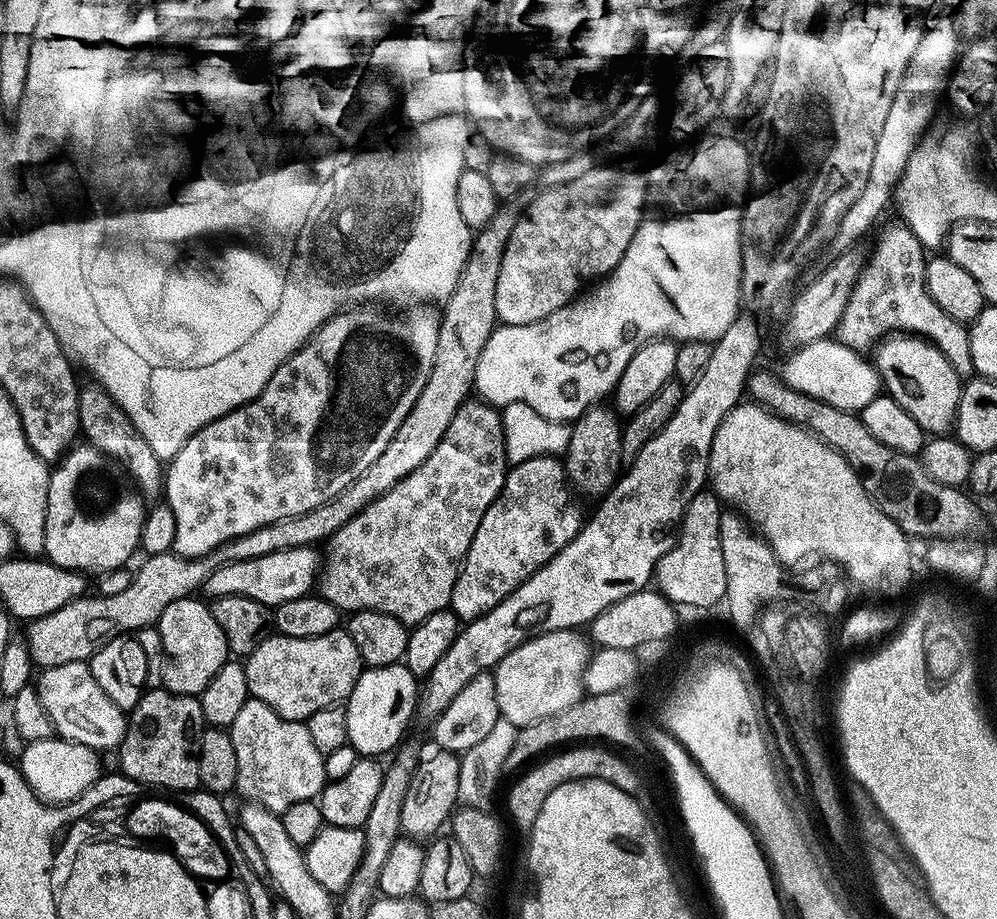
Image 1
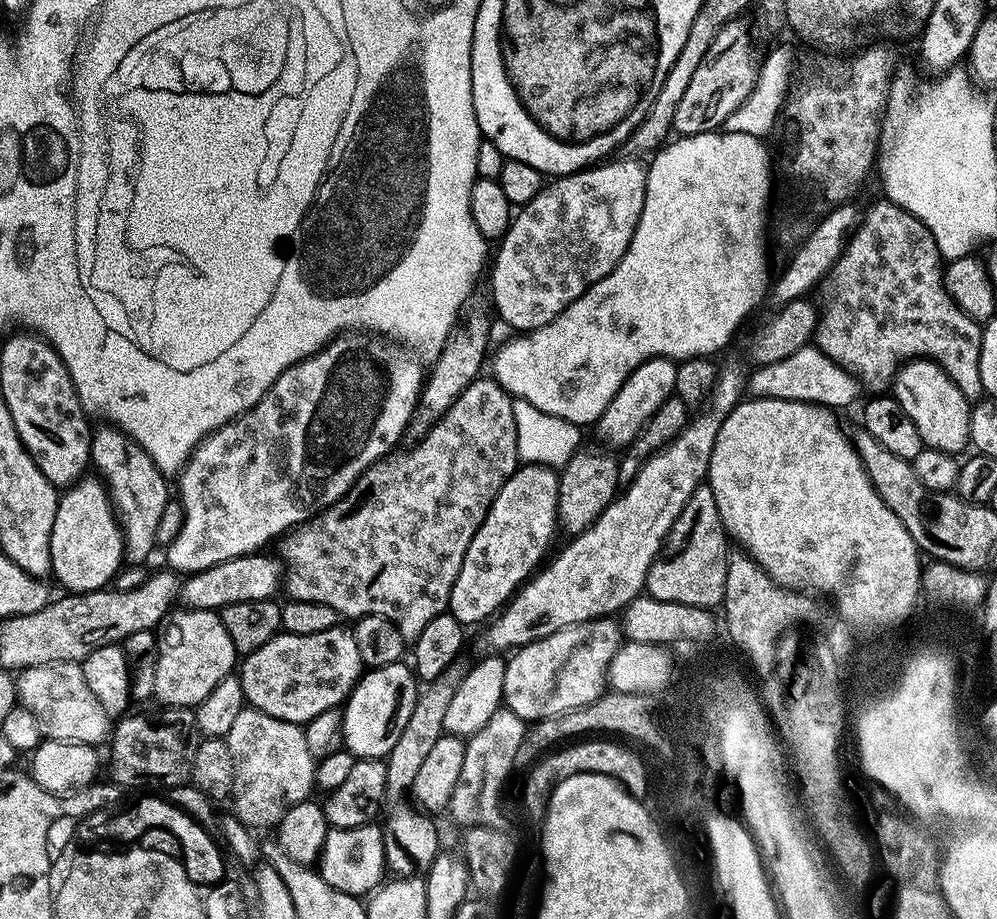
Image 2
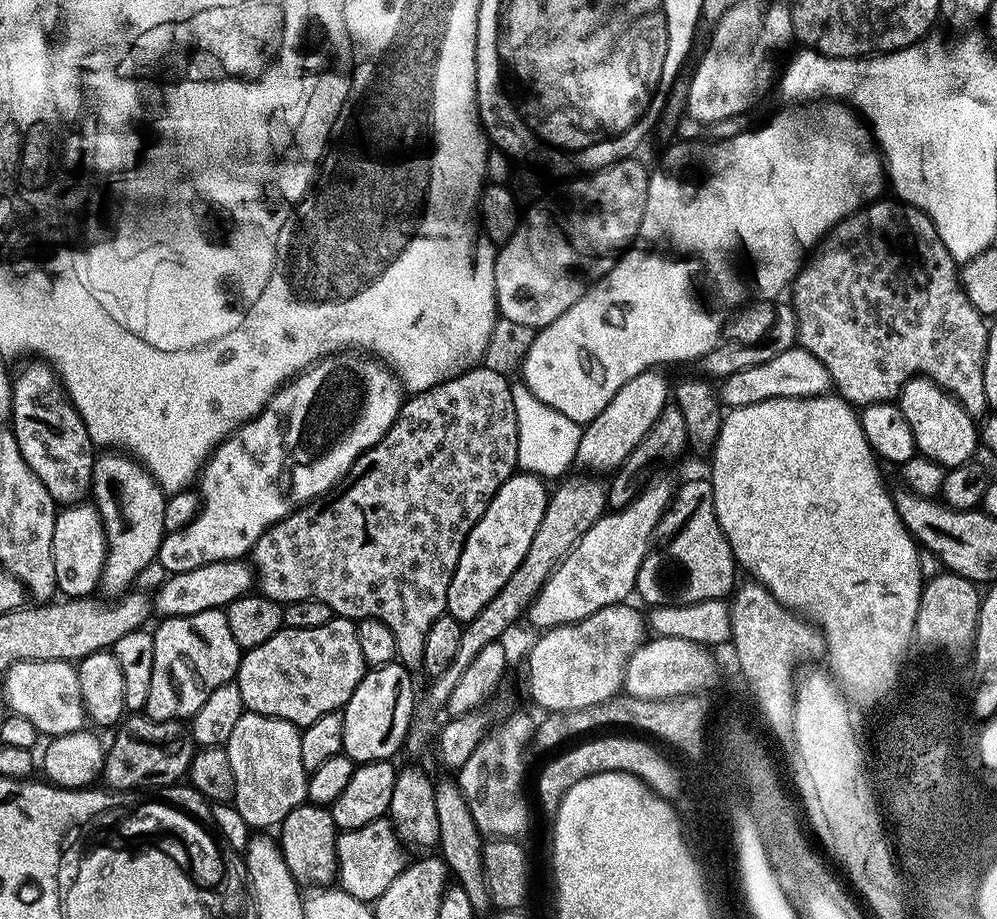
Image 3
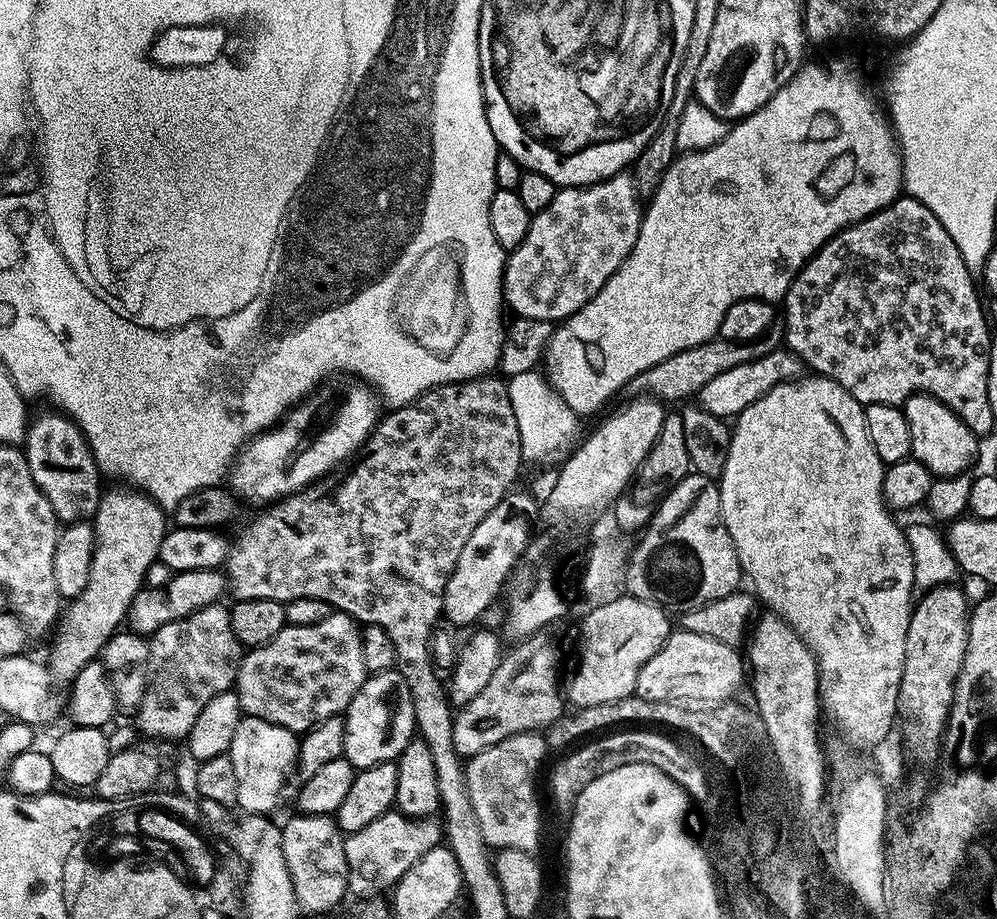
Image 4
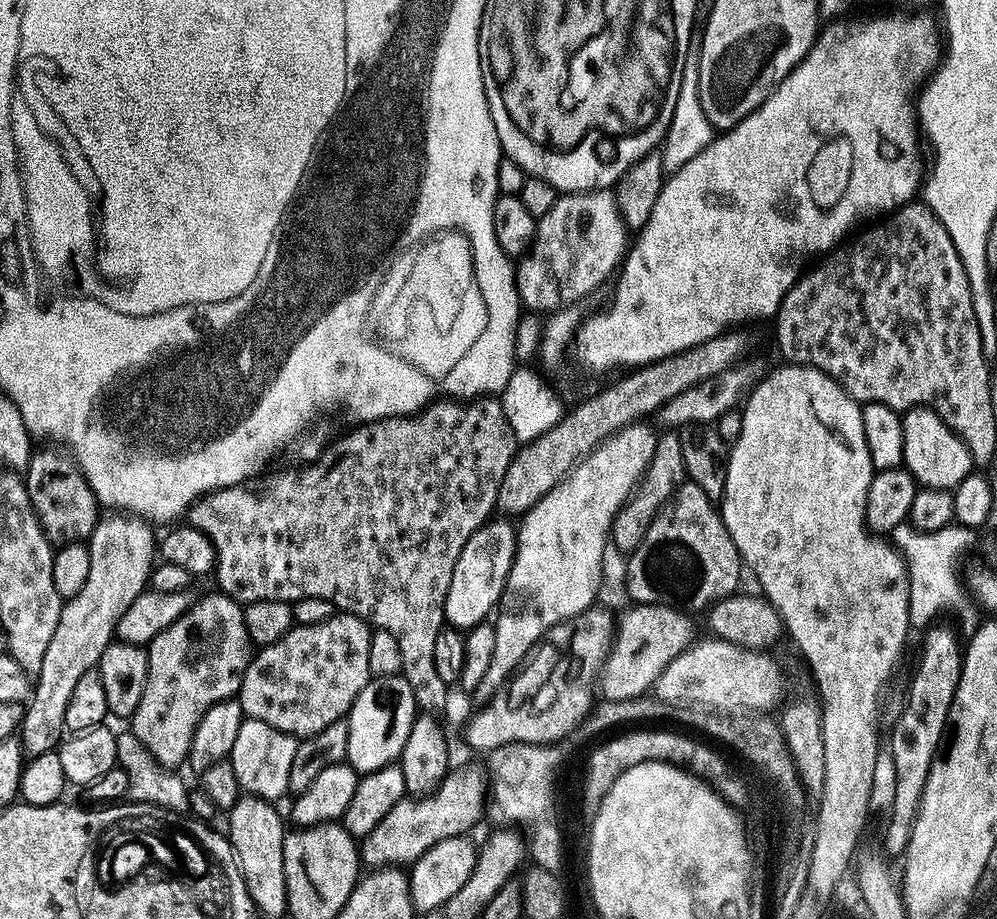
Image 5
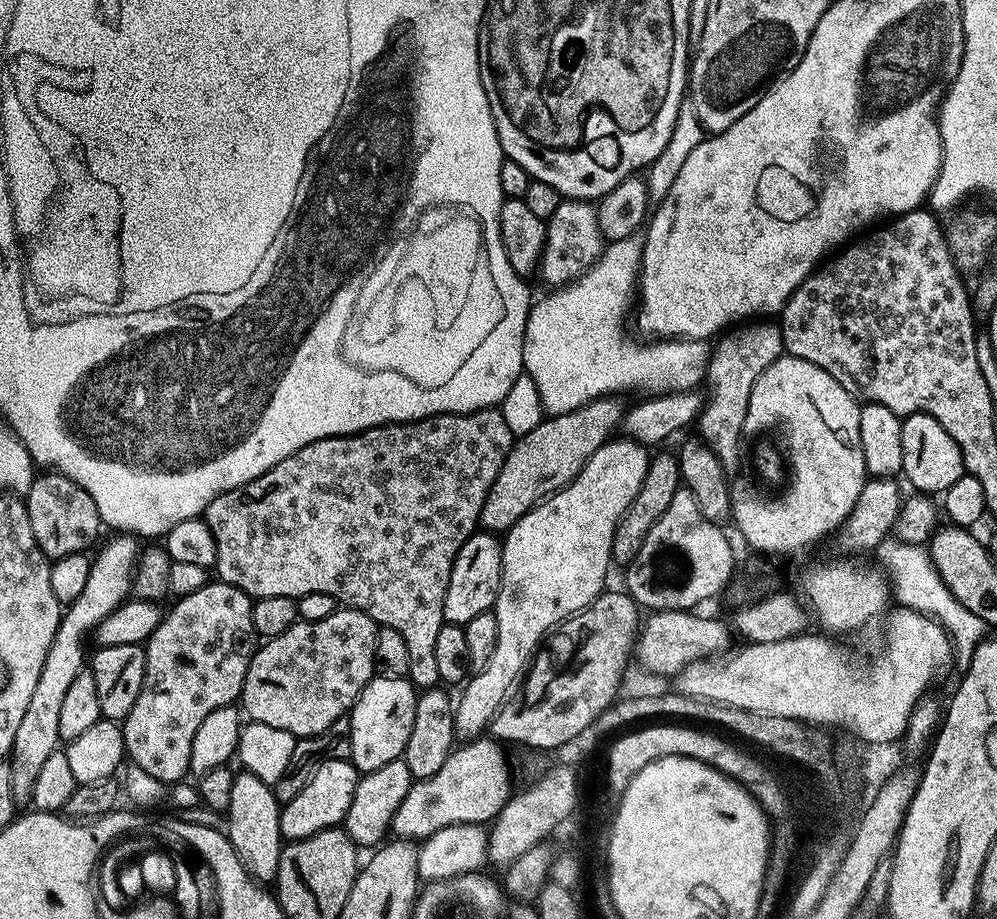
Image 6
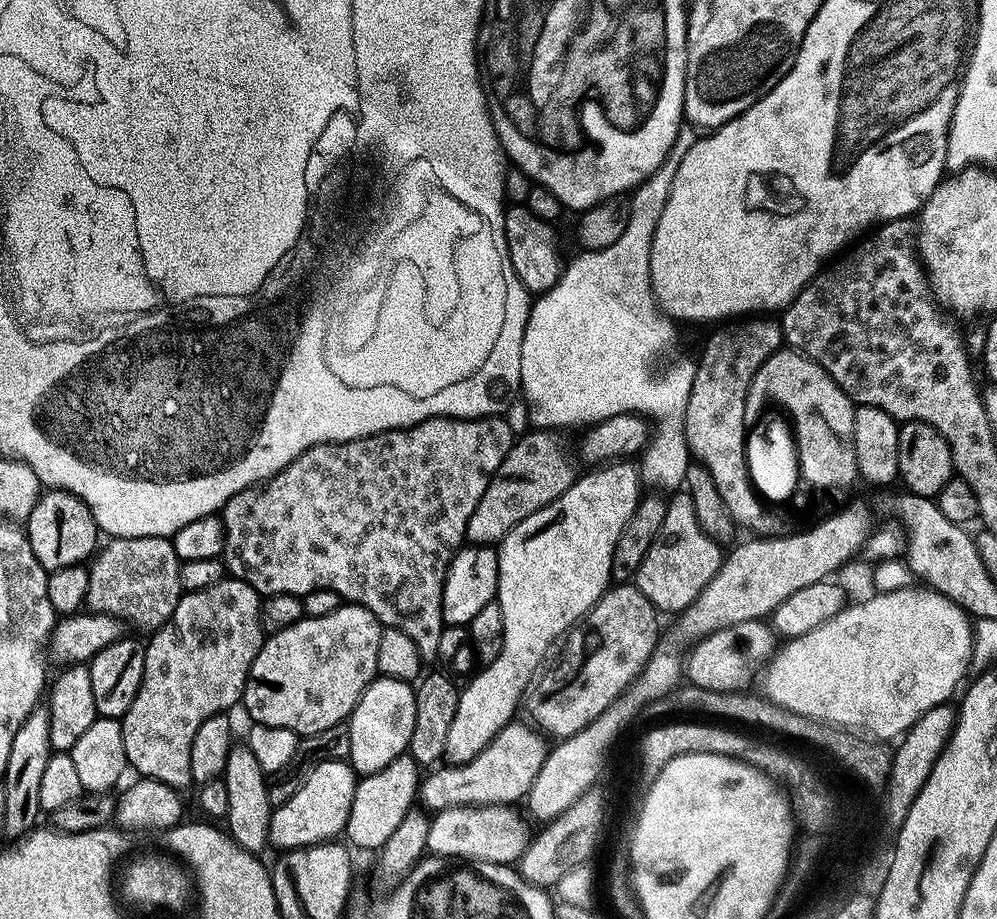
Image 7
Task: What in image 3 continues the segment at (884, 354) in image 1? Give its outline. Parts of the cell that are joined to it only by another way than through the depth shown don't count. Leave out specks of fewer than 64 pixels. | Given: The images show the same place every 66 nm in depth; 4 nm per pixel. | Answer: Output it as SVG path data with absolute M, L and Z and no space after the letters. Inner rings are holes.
M915 376L913 380L904 383L900 389L898 403L902 414L906 414L906 422L910 422L910 430L914 430L914 442L917 453L934 462L938 462L944 469L962 466L962 462L973 459L978 448L978 424L973 416L966 414L966 410L950 395L945 388L940 388L925 376Z

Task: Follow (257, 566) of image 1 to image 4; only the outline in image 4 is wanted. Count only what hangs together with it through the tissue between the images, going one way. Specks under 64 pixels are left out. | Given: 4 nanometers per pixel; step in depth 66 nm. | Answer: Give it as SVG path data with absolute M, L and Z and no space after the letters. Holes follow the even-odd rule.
M220 568L177 572L170 578L170 582L166 582L166 586L141 588L132 605L128 607L127 627L140 636L151 637L162 626L178 622L178 618L186 618L206 606L221 603L225 599L224 592L226 596L226 576Z

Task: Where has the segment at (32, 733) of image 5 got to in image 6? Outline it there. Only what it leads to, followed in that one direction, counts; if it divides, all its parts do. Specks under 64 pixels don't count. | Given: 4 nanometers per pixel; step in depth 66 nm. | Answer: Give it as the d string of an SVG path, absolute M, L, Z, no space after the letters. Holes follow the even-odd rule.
M116 534L112 541L101 550L92 560L90 578L86 582L82 594L72 604L67 605L66 611L61 615L60 625L56 631L54 642L50 646L50 654L46 654L46 662L42 666L42 674L38 674L38 686L34 686L34 694L30 694L30 703L26 705L26 714L22 714L22 722L18 731L14 734L10 759L7 761L10 766L10 786L14 790L14 798L17 805L26 806L32 804L32 791L34 782L38 782L38 773L42 770L46 758L54 754L61 747L62 741L58 734L58 721L62 711L62 701L66 698L66 690L70 690L70 682L78 678L86 664L86 652L84 656L84 635L91 633L96 625L101 624L114 609L120 607L125 600L129 599L132 592L132 577L138 559L137 537L132 534Z

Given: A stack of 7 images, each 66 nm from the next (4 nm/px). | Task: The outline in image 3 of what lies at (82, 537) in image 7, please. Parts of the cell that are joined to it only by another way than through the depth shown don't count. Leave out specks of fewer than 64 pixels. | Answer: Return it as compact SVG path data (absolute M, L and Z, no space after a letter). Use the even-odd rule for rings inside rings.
M28 358L23 361L20 369L15 369L12 376L12 414L10 417L10 430L18 442L18 450L22 450L22 458L38 474L38 482L50 490L50 498L57 505L67 506L79 504L89 499L92 490L92 467L96 461L97 453L90 434L86 430L86 422L78 414L78 410L72 405L72 399L60 380L60 374L51 364L39 358Z

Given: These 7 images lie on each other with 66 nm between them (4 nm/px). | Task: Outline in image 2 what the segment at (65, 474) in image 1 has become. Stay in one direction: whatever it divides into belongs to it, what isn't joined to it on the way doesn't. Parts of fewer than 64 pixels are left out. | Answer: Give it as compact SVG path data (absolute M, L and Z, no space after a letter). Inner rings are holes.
M88 474L63 489L54 514L54 530L50 530L51 575L56 576L57 582L72 594L99 592L115 581L125 560L124 532L104 481Z

